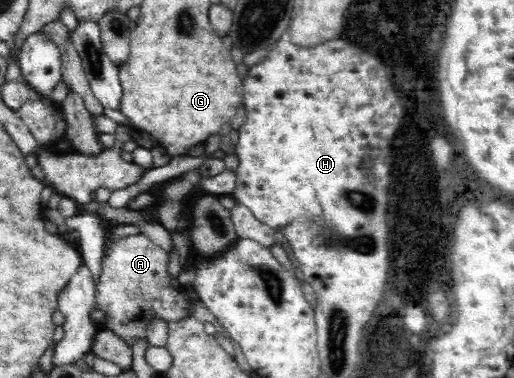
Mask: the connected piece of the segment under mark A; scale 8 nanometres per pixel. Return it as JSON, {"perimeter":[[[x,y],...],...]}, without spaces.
{"perimeter":[[[141,232],[104,246],[101,277],[99,284],[95,286],[94,299],[95,309],[105,311],[105,322],[99,325],[100,329],[107,329],[119,335],[130,347],[133,341],[147,338],[147,325],[153,318],[159,317],[167,322],[173,322],[191,316],[191,305],[185,293],[170,283],[173,278],[169,275],[168,260],[169,254]]]}

